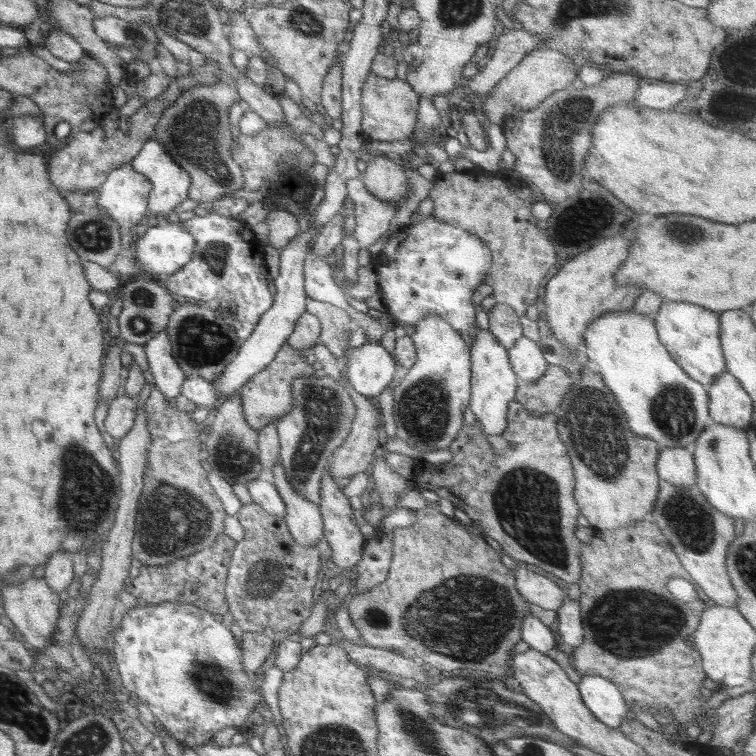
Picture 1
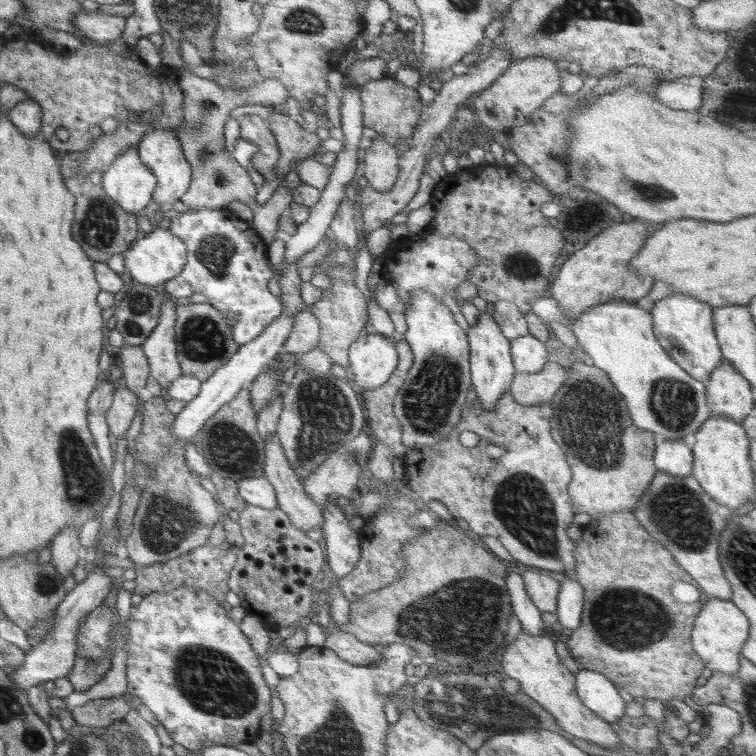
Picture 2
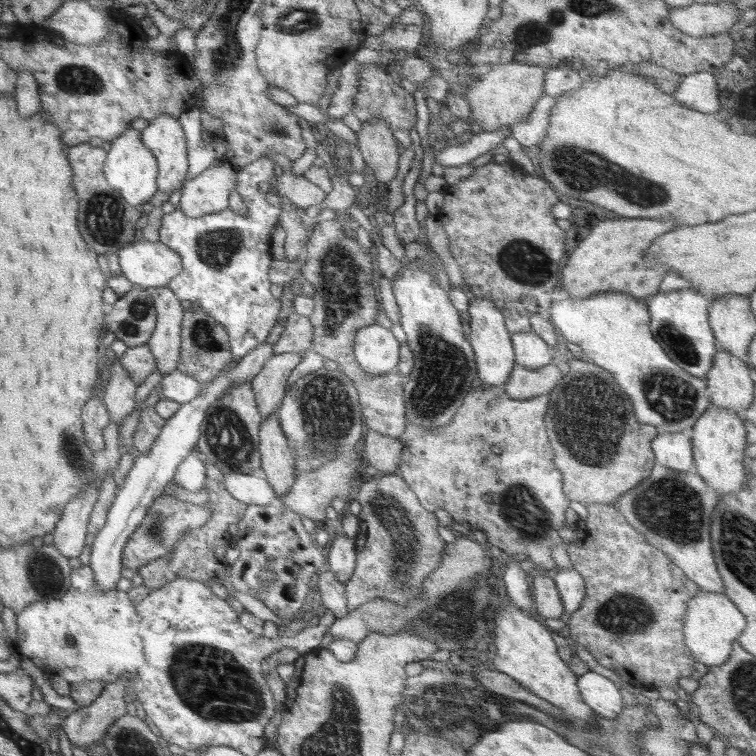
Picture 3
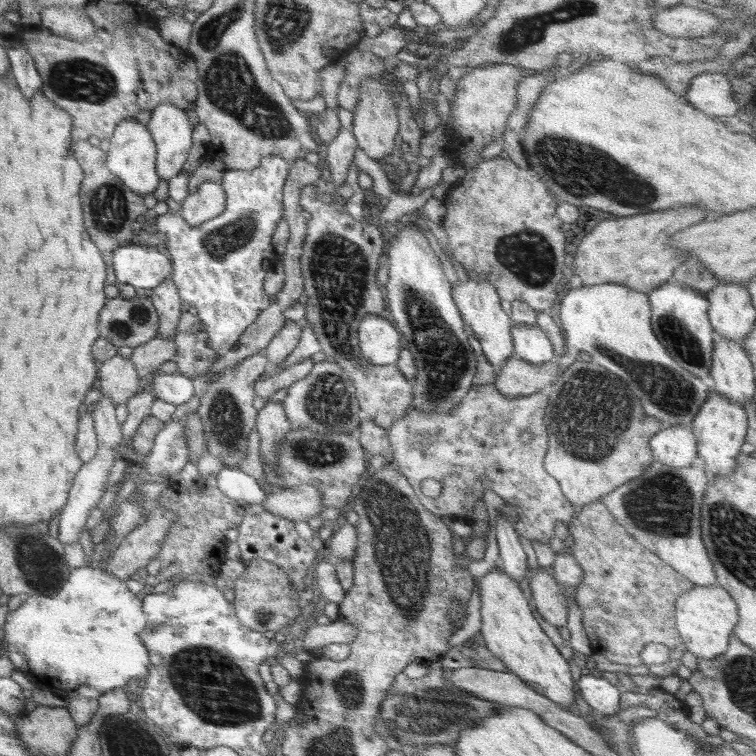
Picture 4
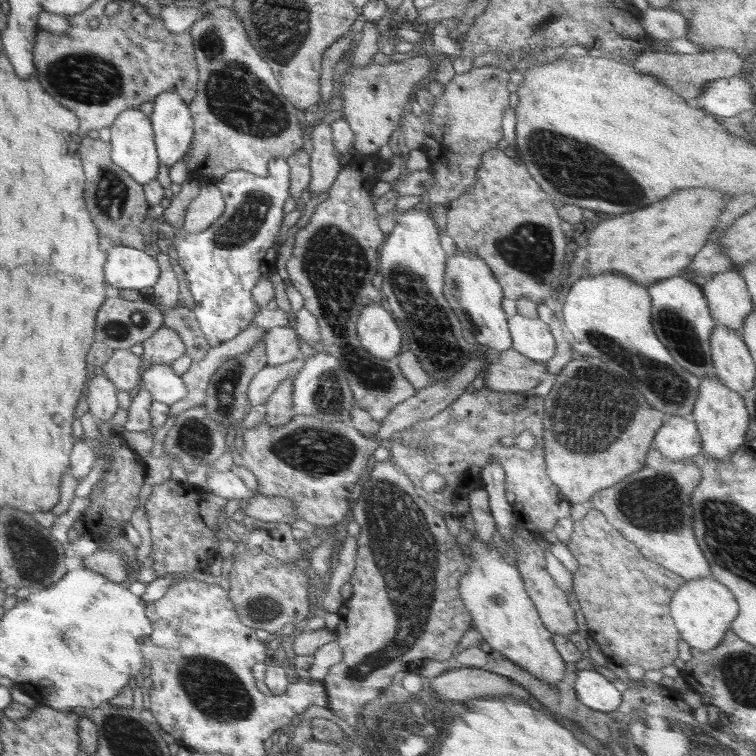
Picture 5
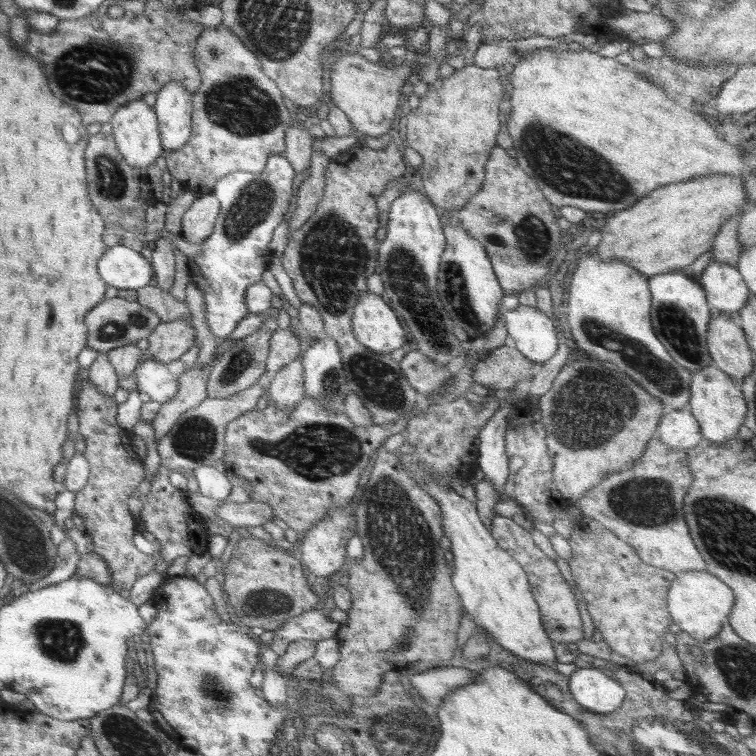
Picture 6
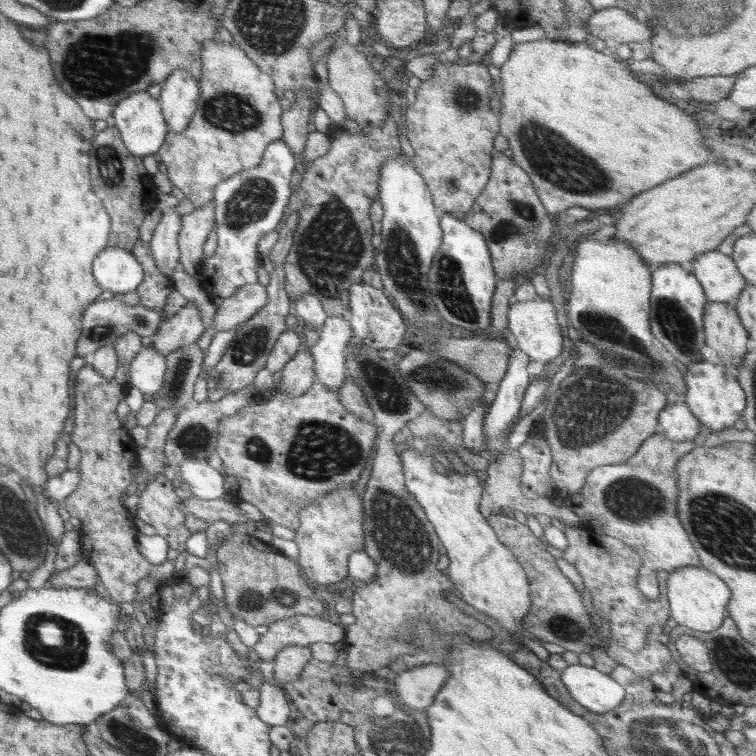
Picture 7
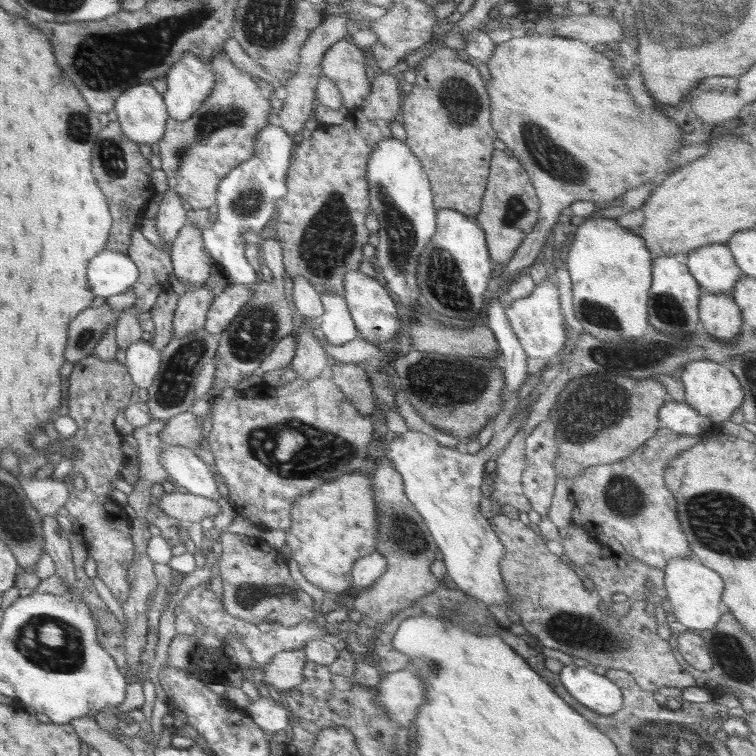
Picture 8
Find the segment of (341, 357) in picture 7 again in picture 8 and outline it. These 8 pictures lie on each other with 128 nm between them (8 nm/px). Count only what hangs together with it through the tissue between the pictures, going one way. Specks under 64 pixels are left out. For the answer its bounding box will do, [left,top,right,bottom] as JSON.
[317,294,360,346]

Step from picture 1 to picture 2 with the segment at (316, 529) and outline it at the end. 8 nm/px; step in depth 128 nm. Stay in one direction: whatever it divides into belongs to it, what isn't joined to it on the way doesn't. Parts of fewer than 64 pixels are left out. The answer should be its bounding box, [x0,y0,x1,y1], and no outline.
[263,433,324,532]

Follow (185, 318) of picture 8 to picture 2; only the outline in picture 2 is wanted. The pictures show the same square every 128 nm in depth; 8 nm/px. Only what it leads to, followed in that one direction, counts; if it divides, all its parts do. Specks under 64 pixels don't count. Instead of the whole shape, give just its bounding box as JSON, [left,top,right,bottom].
[117,345,150,393]

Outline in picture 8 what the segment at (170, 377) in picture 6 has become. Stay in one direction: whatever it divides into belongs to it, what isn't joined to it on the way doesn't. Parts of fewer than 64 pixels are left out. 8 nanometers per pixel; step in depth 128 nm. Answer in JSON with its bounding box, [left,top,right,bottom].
[126,341,161,388]

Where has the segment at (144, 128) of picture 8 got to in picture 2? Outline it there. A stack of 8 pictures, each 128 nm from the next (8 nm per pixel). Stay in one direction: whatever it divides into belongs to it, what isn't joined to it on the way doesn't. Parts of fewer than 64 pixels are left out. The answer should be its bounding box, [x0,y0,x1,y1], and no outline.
[102,146,157,214]

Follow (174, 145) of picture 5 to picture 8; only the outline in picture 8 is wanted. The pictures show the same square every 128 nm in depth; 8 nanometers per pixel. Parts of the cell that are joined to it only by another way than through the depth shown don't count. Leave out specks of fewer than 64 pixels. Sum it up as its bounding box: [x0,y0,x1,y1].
[163,51,215,121]

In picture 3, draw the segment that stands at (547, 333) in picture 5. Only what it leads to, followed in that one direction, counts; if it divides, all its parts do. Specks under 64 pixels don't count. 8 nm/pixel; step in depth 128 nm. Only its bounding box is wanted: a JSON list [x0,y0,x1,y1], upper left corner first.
[511,331,552,369]

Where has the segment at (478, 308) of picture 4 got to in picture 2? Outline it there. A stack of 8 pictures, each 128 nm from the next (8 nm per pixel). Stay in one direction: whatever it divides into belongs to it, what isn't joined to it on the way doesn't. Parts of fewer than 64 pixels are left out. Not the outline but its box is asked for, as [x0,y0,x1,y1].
[465,313,516,411]

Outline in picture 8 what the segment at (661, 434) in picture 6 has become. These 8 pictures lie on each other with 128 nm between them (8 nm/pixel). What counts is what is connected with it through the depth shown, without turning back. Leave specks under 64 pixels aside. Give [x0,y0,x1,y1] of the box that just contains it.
[659,400,715,435]

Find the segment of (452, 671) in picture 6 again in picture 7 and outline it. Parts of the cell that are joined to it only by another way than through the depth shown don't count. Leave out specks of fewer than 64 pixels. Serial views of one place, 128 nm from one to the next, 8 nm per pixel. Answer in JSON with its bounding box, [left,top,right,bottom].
[394,661,449,711]

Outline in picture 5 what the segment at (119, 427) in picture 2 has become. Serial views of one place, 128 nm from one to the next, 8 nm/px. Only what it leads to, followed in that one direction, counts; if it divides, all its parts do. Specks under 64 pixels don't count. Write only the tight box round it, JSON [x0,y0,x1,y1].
[102,349,143,392]

